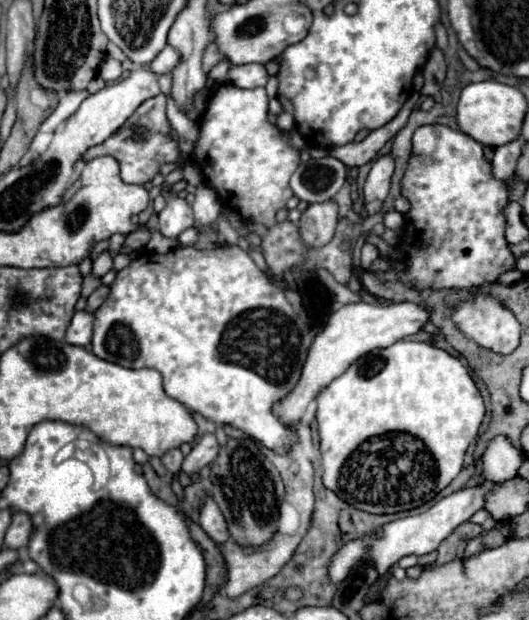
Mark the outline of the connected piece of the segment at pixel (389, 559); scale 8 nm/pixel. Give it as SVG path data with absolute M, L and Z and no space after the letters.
M483 481L481 485L477 487L469 487L469 489L461 489L449 497L443 497L441 501L437 501L431 509L427 509L425 513L421 515L413 515L413 517L403 517L403 519L397 519L393 523L387 523L387 525L381 525L379 529L359 537L359 539L353 539L349 543L345 543L331 559L329 563L329 569L327 569L327 577L331 583L339 585L351 569L359 567L359 563L371 563L379 575L385 575L401 557L405 555L425 555L425 553L431 553L439 547L439 543L461 523L469 521L469 517L483 509L483 495L493 487L495 483L491 481Z

